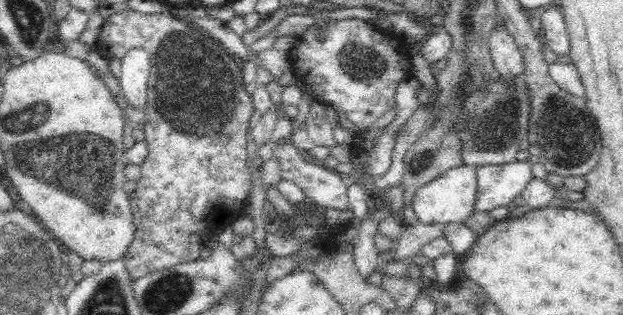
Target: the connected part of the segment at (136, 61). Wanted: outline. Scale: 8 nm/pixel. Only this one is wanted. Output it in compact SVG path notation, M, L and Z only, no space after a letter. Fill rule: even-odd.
M134 50L125 54L121 62L118 80L120 80L123 97L130 105L143 110L148 98L149 57L140 50Z

